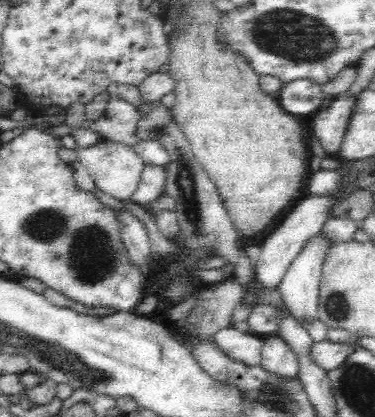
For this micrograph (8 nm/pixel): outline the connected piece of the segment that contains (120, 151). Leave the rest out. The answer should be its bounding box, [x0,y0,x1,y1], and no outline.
[76,139,145,202]

